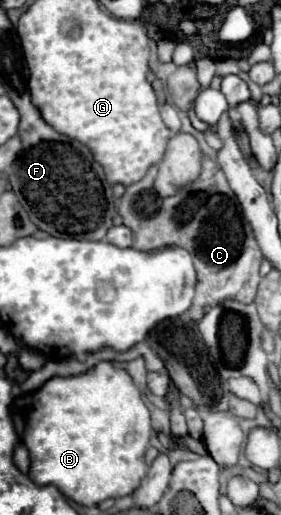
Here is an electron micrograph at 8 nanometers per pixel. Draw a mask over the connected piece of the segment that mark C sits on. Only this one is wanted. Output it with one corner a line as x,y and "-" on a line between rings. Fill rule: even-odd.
203,159
201,175
185,191
165,197
163,205
153,219
125,219
125,225
133,231
133,249
155,251
167,245
181,247
195,257
197,289
191,305
193,323
201,321
205,309
219,305
225,297
237,297
237,301
255,301
257,285
261,281
259,265
263,253
253,237
251,225
243,219
241,207
231,191
223,171
211,159

